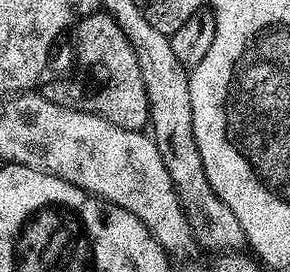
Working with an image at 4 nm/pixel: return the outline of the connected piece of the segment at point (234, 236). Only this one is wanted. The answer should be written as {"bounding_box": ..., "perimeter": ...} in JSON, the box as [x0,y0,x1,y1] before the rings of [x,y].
{"bounding_box":[123,19,247,253],"perimeter":[[[147,19],[124,25],[123,31],[135,51],[135,57],[139,59],[139,69],[143,71],[143,83],[149,100],[147,121],[153,124],[153,142],[155,147],[159,147],[159,155],[163,155],[163,167],[167,167],[175,183],[181,206],[193,228],[196,244],[217,253],[244,250],[247,245],[245,232],[239,219],[235,219],[235,211],[231,211],[231,207],[227,207],[227,203],[215,195],[211,183],[207,183],[203,161],[195,143],[189,73],[186,66],[175,59],[170,36],[151,27]]]}

